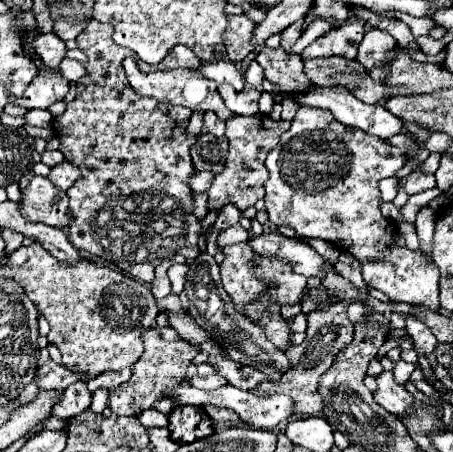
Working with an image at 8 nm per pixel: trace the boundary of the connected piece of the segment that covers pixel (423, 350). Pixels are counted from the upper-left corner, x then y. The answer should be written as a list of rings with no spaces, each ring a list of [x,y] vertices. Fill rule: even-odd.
[[[409,320],[409,322],[407,322],[407,330],[409,330],[409,336],[411,336],[411,340],[413,340],[413,350],[415,350],[419,356],[429,356],[429,354],[437,348],[435,336],[431,334],[429,328],[421,330],[421,322]]]

